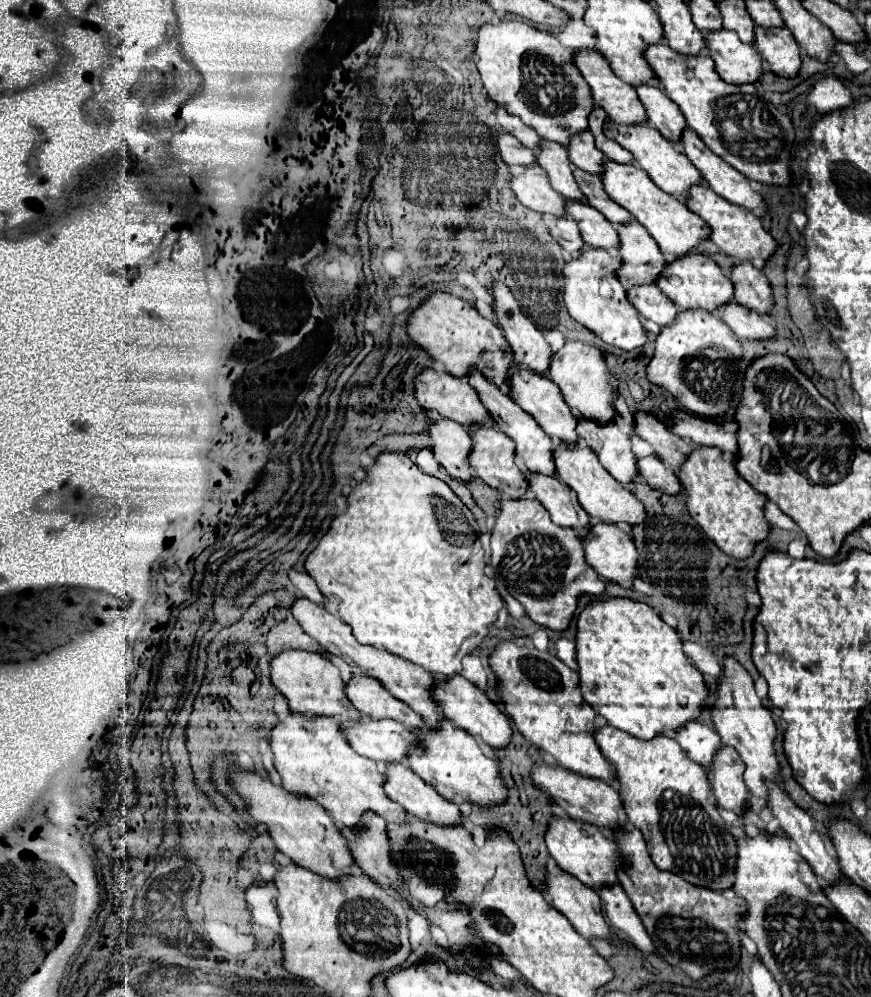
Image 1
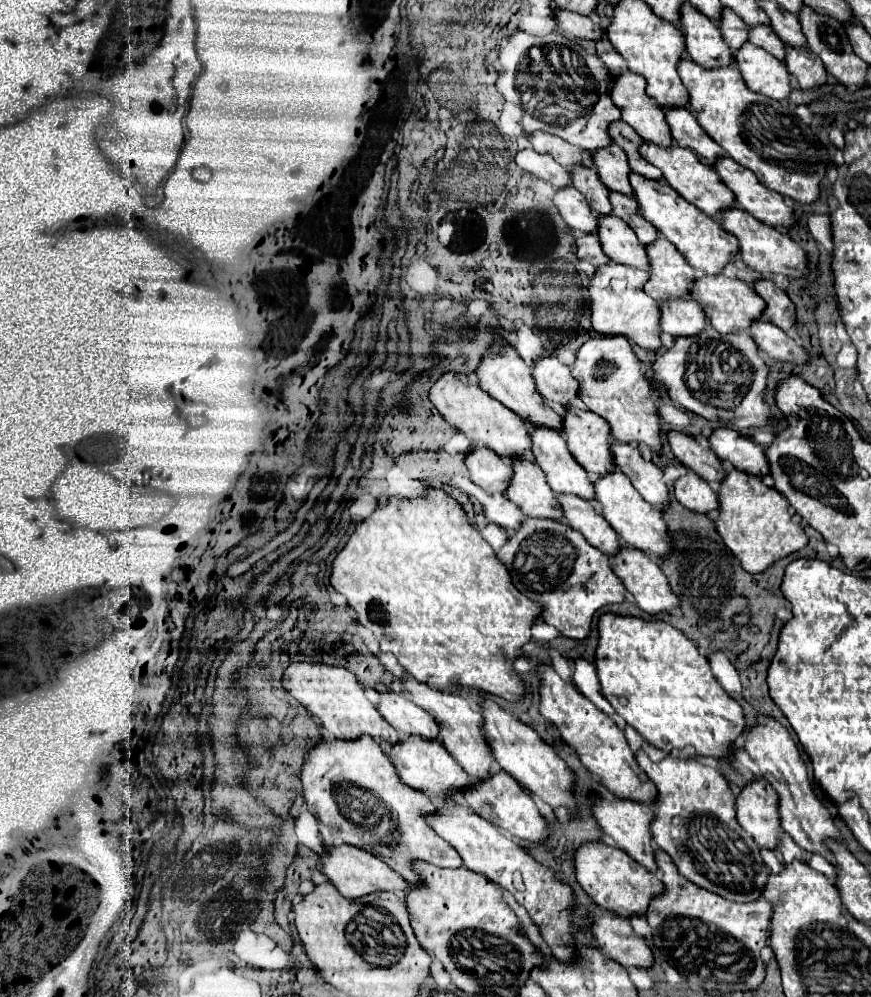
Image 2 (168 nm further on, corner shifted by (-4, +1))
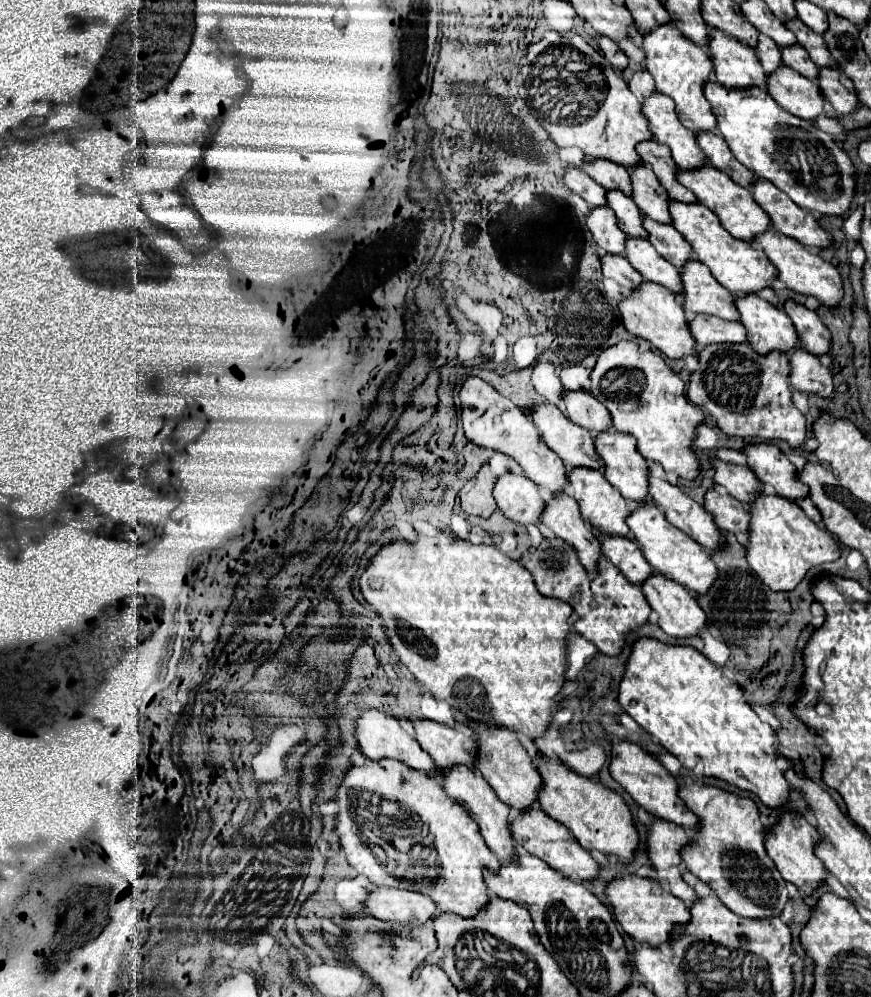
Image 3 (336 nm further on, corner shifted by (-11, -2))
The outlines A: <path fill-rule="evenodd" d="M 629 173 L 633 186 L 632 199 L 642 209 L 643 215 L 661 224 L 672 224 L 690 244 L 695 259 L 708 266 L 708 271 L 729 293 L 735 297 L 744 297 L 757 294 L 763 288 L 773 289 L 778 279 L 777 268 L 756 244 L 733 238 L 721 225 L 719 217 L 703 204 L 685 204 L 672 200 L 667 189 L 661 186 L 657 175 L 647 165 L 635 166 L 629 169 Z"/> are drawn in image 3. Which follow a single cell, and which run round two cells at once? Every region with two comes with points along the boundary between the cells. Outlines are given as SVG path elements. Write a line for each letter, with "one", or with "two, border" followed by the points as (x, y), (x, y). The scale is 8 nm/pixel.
A: two, border (672, 200), (667, 205), (672, 223)

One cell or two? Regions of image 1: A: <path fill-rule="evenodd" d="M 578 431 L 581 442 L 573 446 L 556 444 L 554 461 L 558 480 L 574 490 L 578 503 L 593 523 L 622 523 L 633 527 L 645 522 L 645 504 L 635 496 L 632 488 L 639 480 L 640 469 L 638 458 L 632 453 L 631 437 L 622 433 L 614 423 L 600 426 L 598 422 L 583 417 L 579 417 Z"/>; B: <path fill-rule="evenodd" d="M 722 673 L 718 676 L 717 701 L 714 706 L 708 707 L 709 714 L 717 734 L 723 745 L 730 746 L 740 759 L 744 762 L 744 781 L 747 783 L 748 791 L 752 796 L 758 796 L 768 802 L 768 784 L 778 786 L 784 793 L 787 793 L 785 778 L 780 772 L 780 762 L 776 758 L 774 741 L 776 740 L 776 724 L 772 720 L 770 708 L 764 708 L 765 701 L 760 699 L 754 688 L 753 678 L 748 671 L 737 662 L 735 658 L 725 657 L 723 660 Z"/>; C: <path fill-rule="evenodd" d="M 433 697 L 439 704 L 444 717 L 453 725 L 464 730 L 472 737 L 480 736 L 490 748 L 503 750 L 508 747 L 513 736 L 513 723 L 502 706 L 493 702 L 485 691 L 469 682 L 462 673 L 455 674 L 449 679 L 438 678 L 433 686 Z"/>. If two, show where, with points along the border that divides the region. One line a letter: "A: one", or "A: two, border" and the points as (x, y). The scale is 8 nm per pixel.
A: two, border (581, 443), (586, 444), (595, 453), (601, 465), (613, 477), (624, 486), (631, 487)
B: one
C: one

